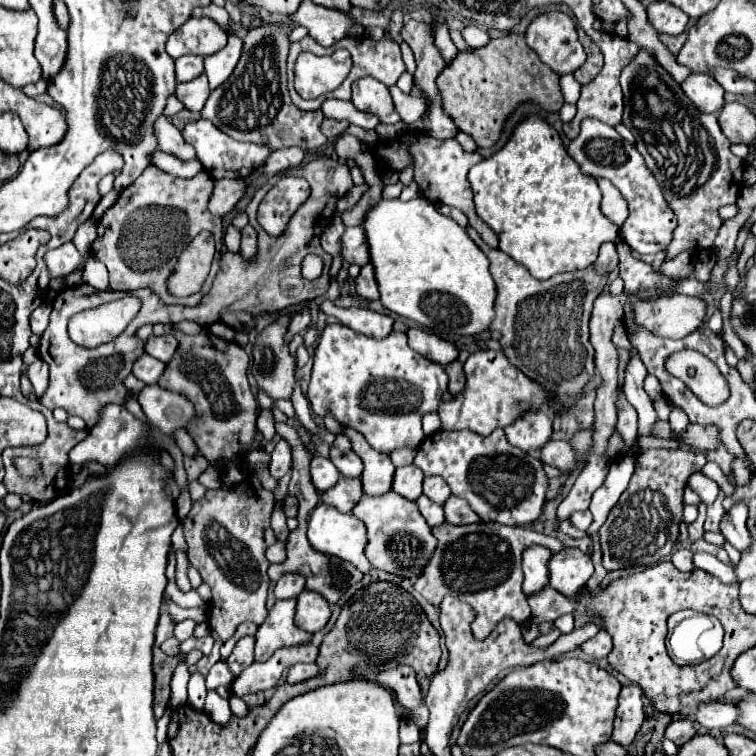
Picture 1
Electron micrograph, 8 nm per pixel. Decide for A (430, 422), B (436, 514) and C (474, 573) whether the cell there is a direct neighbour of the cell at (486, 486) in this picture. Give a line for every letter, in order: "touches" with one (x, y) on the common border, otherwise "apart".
A: touches (434, 432)
B: apart
C: touches (506, 524)

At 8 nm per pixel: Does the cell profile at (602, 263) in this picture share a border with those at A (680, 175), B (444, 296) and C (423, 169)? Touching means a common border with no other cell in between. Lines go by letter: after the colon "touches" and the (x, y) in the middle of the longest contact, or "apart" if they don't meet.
A: apart
B: touches (489, 272)
C: touches (480, 237)

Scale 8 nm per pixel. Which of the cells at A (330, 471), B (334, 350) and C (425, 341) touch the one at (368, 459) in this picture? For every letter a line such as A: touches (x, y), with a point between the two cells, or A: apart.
A: apart
B: touches (356, 431)
C: apart

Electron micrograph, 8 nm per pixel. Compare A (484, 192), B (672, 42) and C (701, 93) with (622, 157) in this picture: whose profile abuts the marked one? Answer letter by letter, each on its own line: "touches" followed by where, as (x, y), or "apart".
A: touches (579, 165)
B: apart
C: apart

